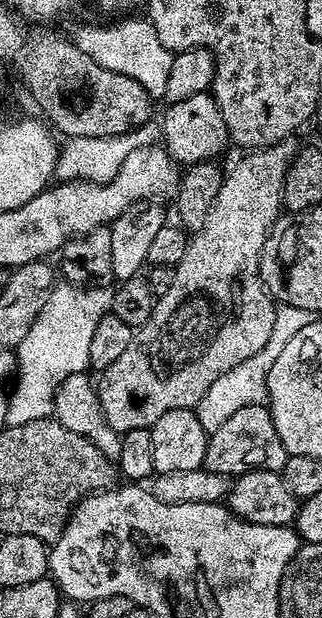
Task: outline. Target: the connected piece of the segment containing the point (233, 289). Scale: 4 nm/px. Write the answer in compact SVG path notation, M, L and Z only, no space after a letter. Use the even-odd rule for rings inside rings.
M284 140L275 146L244 153L244 158L231 171L228 169L224 173L220 191L208 208L204 226L193 234L185 256L181 256L174 266L175 275L173 284L169 284L169 292L158 295L147 322L132 333L129 348L125 348L125 352L121 352L121 356L98 375L101 412L115 430L149 428L161 420L165 412L192 409L201 396L209 392L217 376L229 372L229 368L237 368L241 360L249 360L253 352L265 348L273 332L277 303L259 275L259 257L267 231L281 216L285 172L297 153L297 146L293 143Z

